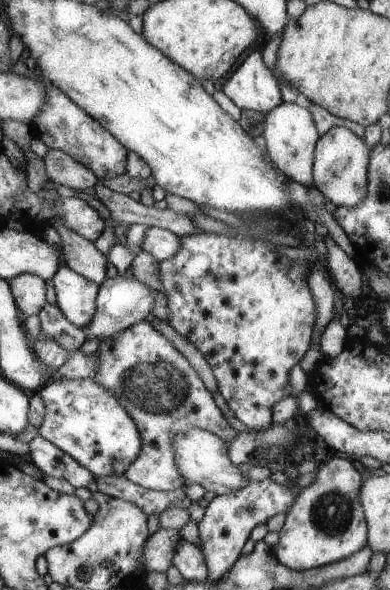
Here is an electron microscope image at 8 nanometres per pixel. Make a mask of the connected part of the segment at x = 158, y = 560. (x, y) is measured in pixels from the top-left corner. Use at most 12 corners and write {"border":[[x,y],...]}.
{"border":[[177,529],[151,533],[144,570],[165,573],[183,538]]}

